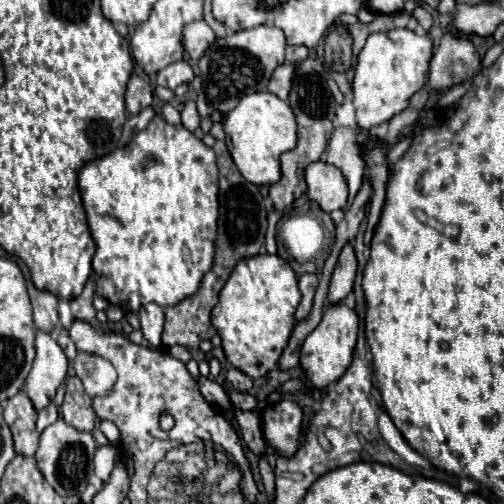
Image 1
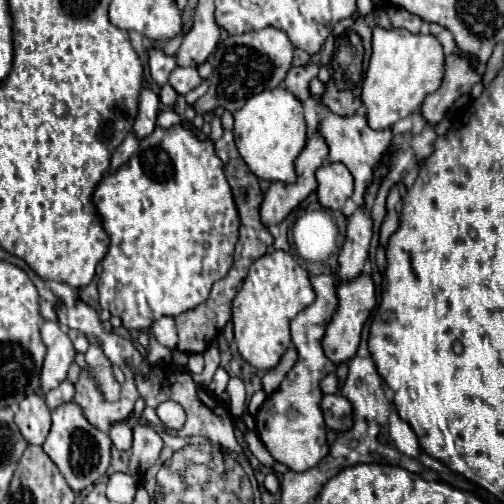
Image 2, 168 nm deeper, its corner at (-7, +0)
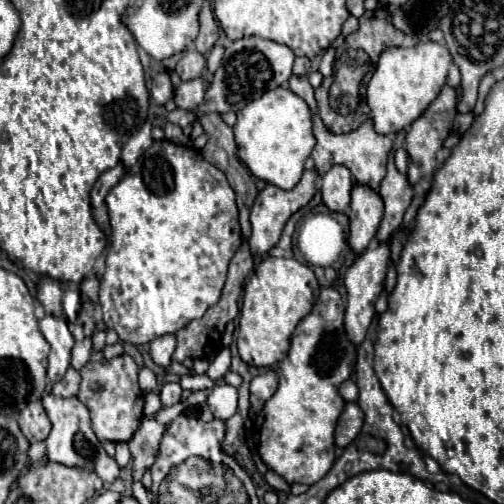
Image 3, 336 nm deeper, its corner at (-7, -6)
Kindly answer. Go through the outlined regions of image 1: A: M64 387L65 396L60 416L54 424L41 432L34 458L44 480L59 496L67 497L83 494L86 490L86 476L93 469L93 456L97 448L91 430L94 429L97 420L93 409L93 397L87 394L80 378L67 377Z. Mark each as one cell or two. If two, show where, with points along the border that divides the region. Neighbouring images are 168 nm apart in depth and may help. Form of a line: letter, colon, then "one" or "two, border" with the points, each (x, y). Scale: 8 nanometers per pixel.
A: two, border (60, 415), (66, 422), (77, 429), (90, 431)

